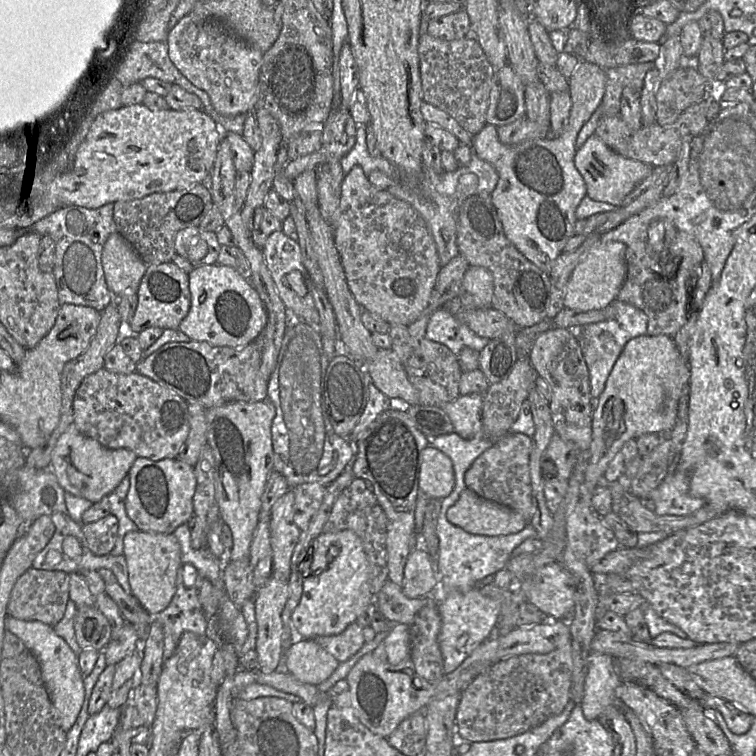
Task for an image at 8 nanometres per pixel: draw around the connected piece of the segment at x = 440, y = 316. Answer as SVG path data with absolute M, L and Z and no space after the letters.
M438 309L431 315L425 336L447 346L457 356L464 347L481 351L490 341L475 334L447 309Z

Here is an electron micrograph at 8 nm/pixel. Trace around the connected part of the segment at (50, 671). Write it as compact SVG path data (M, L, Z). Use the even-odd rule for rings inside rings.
M7 615L5 628L16 635L39 662L50 701L58 713L62 729L67 733L76 722L85 697L84 678L80 672L78 655L54 632L53 627L40 621L24 621Z

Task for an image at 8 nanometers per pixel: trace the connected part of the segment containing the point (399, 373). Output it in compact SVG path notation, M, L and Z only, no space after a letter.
M379 349L375 356L363 363L373 384L390 399L400 399L409 405L418 404L419 395L415 387L408 380L403 364L398 354L392 349Z

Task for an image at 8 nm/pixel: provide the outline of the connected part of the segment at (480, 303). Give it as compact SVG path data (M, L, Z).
M469 266L464 274L461 292L468 292L477 301L477 308L491 308L494 285L491 272L481 266Z

